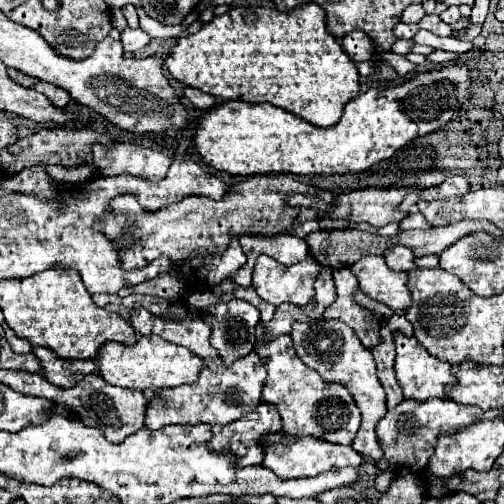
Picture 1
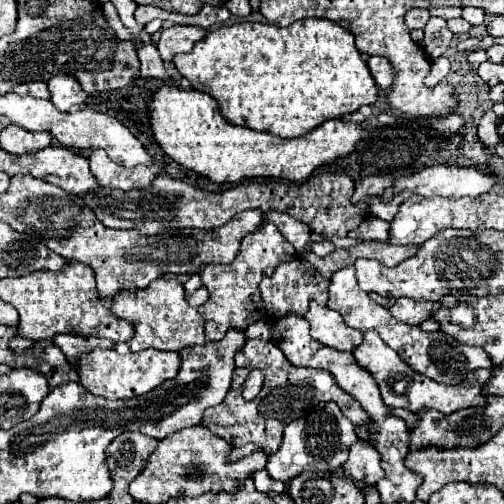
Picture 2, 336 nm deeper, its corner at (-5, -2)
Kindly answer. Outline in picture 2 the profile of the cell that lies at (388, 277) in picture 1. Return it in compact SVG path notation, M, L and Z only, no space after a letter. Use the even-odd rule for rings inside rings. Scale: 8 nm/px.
M400 297L396 299L396 303L390 307L390 313L408 325L420 325L422 321L426 321L428 317L432 317L432 313L440 309L440 303L430 303L426 299L408 299L408 297Z

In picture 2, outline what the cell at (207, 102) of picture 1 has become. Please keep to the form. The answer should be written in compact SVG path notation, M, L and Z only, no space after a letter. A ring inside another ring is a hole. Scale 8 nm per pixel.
M142 43L137 49L137 56L140 61L140 73L144 77L158 77L162 81L166 79L164 63L155 45L151 43Z

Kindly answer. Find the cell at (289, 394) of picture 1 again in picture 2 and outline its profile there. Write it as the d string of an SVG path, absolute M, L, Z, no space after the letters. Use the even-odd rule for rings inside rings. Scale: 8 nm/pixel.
M322 403L306 417L300 417L298 421L286 425L278 453L268 455L268 475L276 481L286 483L302 471L334 471L346 463L348 449L356 439L358 437L354 433L354 425L350 425L350 421L340 413L338 405Z

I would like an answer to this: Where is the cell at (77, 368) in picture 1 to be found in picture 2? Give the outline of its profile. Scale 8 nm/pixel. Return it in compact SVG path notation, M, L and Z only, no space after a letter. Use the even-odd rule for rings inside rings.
M58 335L54 337L56 345L62 349L62 353L66 355L66 359L70 361L72 367L76 367L76 357L80 353L92 351L96 347L116 347L114 341L108 339L94 339L94 337L82 337L82 335Z

